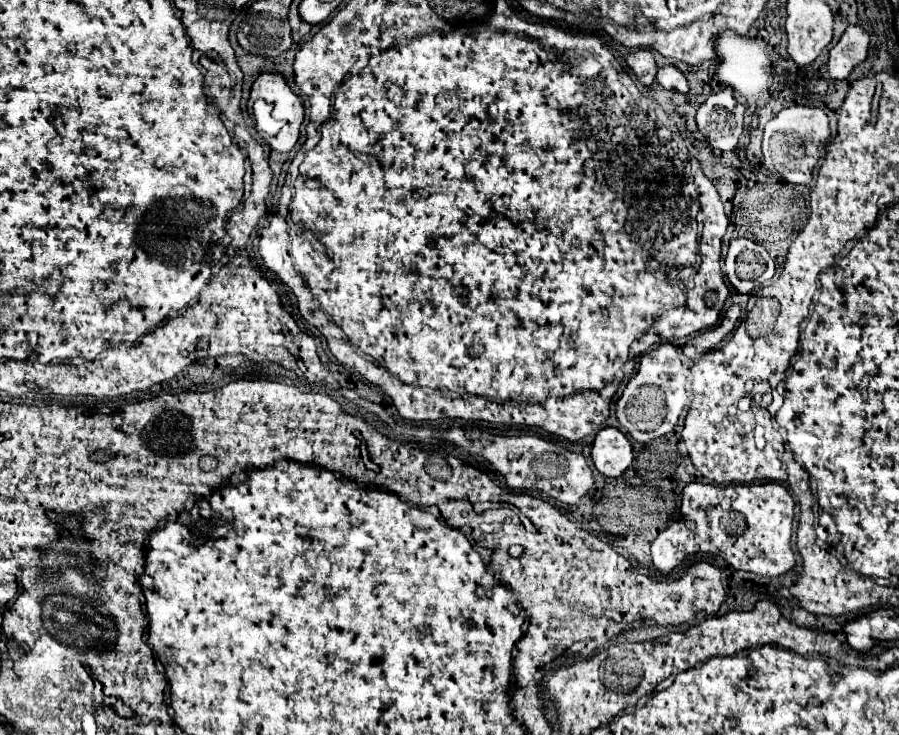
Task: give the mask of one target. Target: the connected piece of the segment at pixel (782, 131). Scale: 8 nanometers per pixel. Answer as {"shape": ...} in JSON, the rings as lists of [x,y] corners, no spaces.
{"shape":[[[794,105],[794,109],[786,107],[764,129],[764,165],[770,173],[780,175],[780,179],[784,179],[786,183],[808,185],[812,181],[812,171],[820,159],[820,147],[828,141],[828,137],[828,117],[822,109],[806,105]]]}

